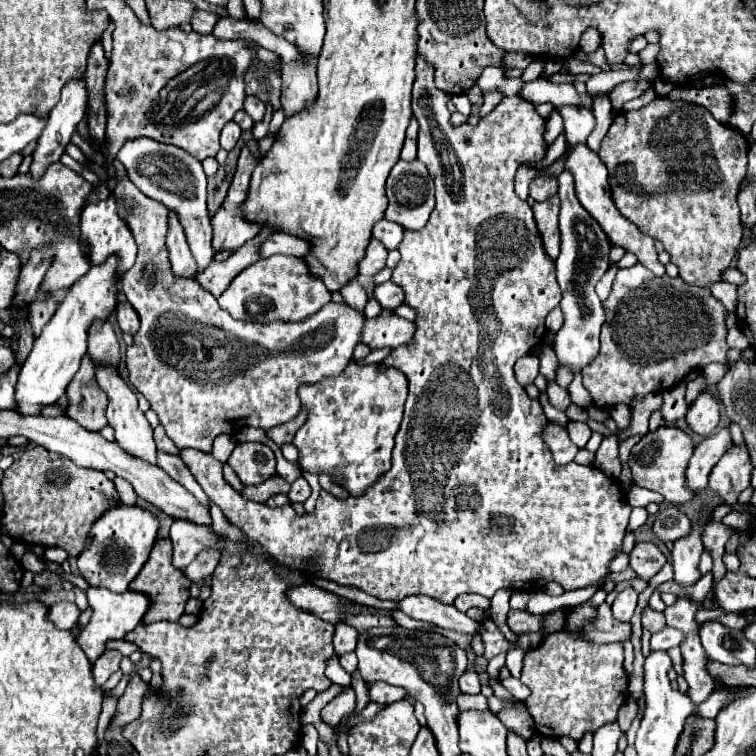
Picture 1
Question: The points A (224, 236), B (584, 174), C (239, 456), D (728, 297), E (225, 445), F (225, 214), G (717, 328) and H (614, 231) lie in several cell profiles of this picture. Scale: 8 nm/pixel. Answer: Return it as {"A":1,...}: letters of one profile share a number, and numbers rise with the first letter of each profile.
{"A":1,"B":2,"C":3,"D":4,"E":5,"F":1,"G":6,"H":2}

